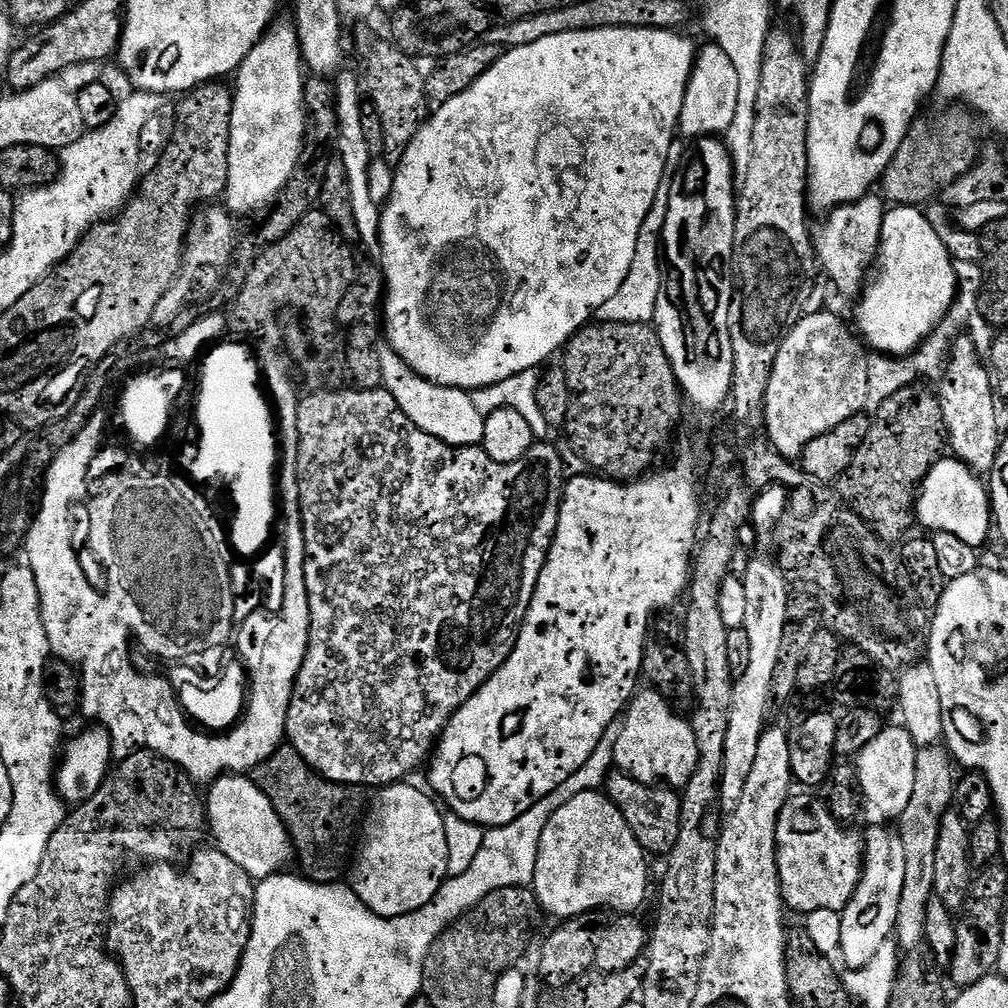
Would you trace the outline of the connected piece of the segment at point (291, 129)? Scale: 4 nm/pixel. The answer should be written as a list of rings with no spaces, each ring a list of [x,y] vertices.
[[[277,19],[256,43],[254,50],[246,54],[246,58],[234,73],[236,84],[234,83],[230,114],[230,170],[226,189],[226,207],[229,213],[256,212],[264,207],[267,209],[280,195],[286,182],[290,182],[300,161],[300,151],[304,149],[305,79],[306,65],[300,54],[300,39],[296,33],[296,25],[291,19]]]

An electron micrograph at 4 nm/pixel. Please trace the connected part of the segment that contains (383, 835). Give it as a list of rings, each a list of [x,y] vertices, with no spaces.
[[[412,782],[387,785],[373,795],[376,796],[373,800],[371,797],[370,807],[362,821],[358,855],[354,860],[357,868],[351,869],[353,872],[350,887],[359,900],[379,916],[405,916],[426,906],[449,877],[445,813],[436,809],[437,801],[425,792],[419,792]]]

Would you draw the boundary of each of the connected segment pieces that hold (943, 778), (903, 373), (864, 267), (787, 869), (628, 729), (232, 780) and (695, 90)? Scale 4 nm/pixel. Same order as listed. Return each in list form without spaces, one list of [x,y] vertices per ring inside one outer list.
[[[925,745],[916,754],[913,797],[898,821],[898,831],[905,851],[905,881],[898,902],[895,939],[906,952],[917,951],[924,944],[926,906],[934,896],[935,859],[938,830],[945,813],[953,805],[956,773],[951,753],[939,745]]]
[[[953,261],[953,264],[955,266],[957,299],[952,304],[952,309],[944,316],[943,322],[936,328],[936,331],[928,336],[915,351],[906,356],[890,357],[876,354],[869,359],[867,370],[868,388],[866,402],[864,403],[864,412],[867,415],[873,416],[876,414],[879,409],[876,407],[876,402],[882,404],[891,395],[896,394],[898,390],[913,387],[922,377],[936,376],[938,368],[940,368],[942,350],[951,345],[951,338],[954,333],[960,334],[966,331],[974,347],[978,350],[986,350],[991,347],[994,330],[991,325],[981,318],[980,314],[979,299],[984,286],[983,267],[978,262],[972,261]]]
[[[869,194],[853,204],[841,204],[839,208],[831,209],[827,213],[828,221],[821,226],[820,233],[815,233],[819,267],[823,275],[825,272],[836,283],[837,290],[844,296],[859,297],[870,269],[877,263],[885,211],[885,201],[879,195]]]
[[[793,795],[784,803],[776,827],[776,861],[780,875],[780,892],[784,895],[785,905],[791,911],[793,908],[801,914],[816,910],[843,913],[844,907],[856,893],[862,871],[862,840],[859,835],[856,837],[854,833],[847,832],[844,828],[847,827],[842,826],[841,821],[835,820],[827,808],[817,806],[816,809],[812,809],[812,800],[808,796]]]
[[[637,691],[619,721],[614,746],[615,767],[643,784],[659,785],[663,782],[673,790],[683,790],[698,762],[696,735],[685,717],[683,720],[672,713],[665,694],[649,691]]]
[[[225,774],[211,781],[209,788],[212,789],[206,795],[206,824],[209,829],[212,827],[215,847],[226,854],[226,858],[238,862],[238,866],[242,866],[242,870],[246,870],[246,874],[250,874],[257,882],[283,873],[287,869],[284,867],[294,860],[292,840],[288,837],[286,826],[278,818],[270,798],[266,798],[262,790],[258,790],[255,780],[244,774]]]
[[[705,43],[705,48],[699,49],[696,63],[692,65],[692,77],[686,86],[686,98],[682,102],[682,114],[678,132],[681,137],[692,136],[691,138],[716,138],[727,133],[730,122],[734,122],[734,113],[738,110],[738,73],[726,55],[717,44]]]

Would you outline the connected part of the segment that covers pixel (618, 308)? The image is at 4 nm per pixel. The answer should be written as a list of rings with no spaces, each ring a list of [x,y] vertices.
[[[662,186],[654,198],[654,206],[650,206],[650,214],[646,214],[646,222],[642,222],[642,230],[638,234],[638,246],[634,246],[634,262],[630,262],[630,274],[626,274],[626,282],[618,286],[618,294],[606,302],[596,312],[595,319],[605,324],[647,324],[656,319],[656,303],[662,295],[662,237],[664,219],[668,209],[668,189]]]

